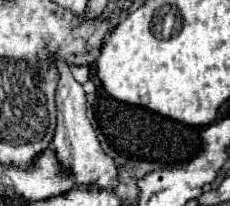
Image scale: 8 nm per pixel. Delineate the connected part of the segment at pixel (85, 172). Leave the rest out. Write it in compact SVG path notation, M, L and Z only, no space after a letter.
M55 58L53 64L59 70L59 84L57 84L57 92L55 92L57 130L55 130L55 136L53 136L53 146L55 146L57 158L65 168L73 170L77 186L95 182L95 184L99 184L99 188L111 190L117 184L117 166L109 156L103 154L103 150L99 146L99 140L97 140L97 136L91 128L91 122L87 118L87 112L85 112L85 90L73 78L71 68L63 60Z

